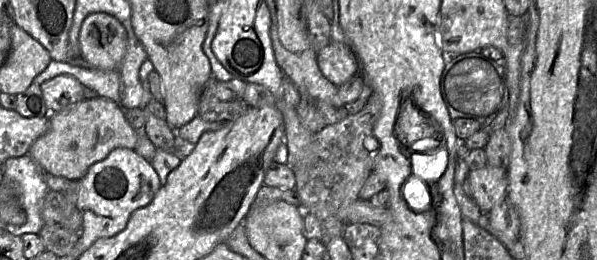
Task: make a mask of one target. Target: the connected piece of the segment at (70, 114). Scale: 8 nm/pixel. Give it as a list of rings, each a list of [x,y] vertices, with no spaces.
[[[97,96],[83,99],[75,106],[50,113],[48,131],[31,146],[29,155],[44,172],[69,180],[80,180],[95,163],[105,159],[113,150],[135,150],[138,134],[130,125],[124,110],[114,101]]]

